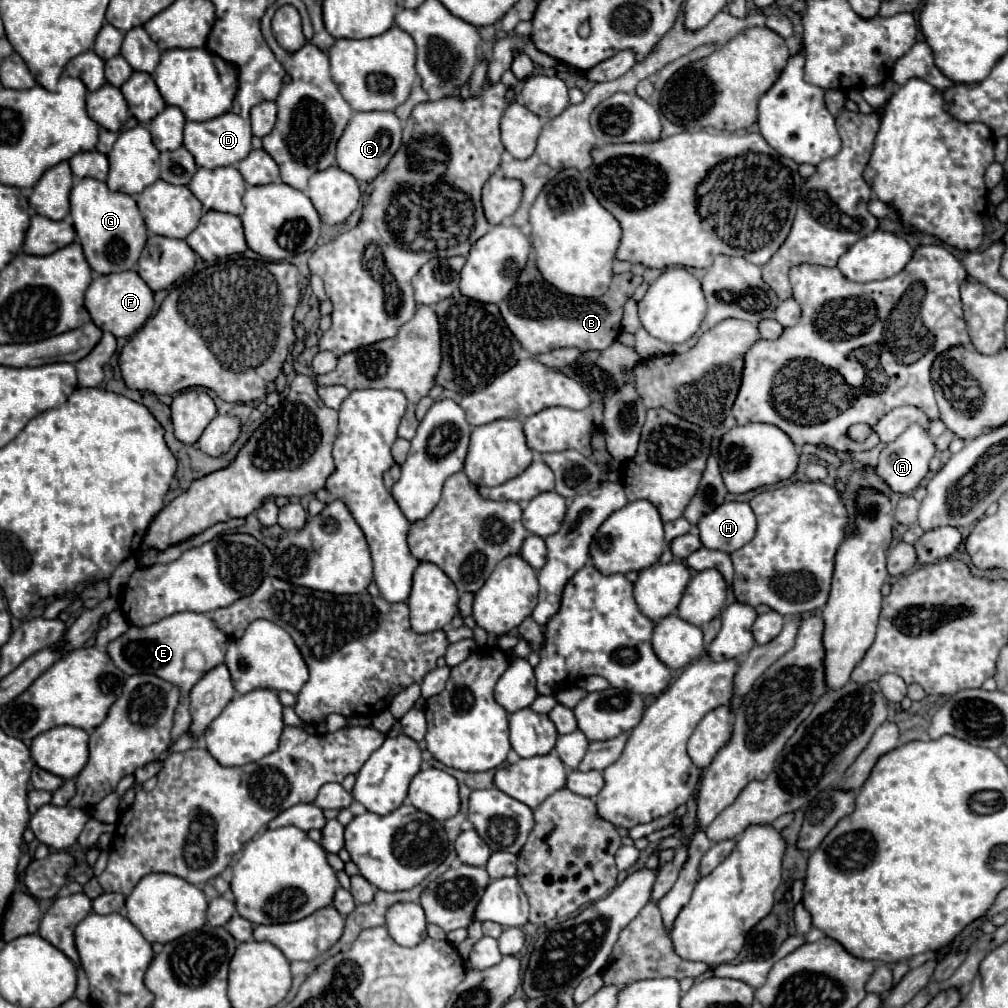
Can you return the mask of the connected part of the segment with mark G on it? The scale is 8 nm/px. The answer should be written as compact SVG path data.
M86 177L72 187L70 205L72 205L70 213L72 223L82 243L84 257L96 273L108 275L108 273L136 269L148 231L144 225L144 217L140 215L136 201L130 195L124 195L120 191L110 191L104 181Z

